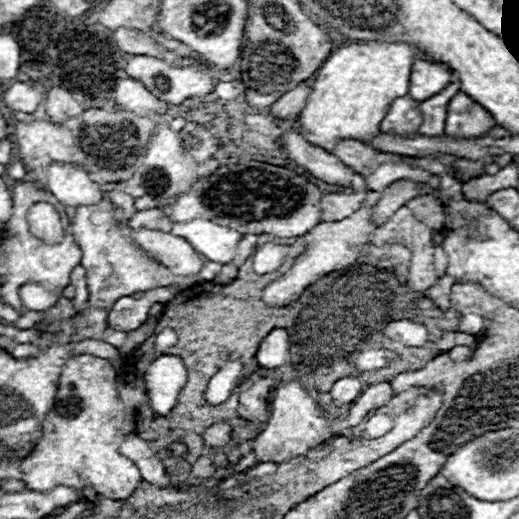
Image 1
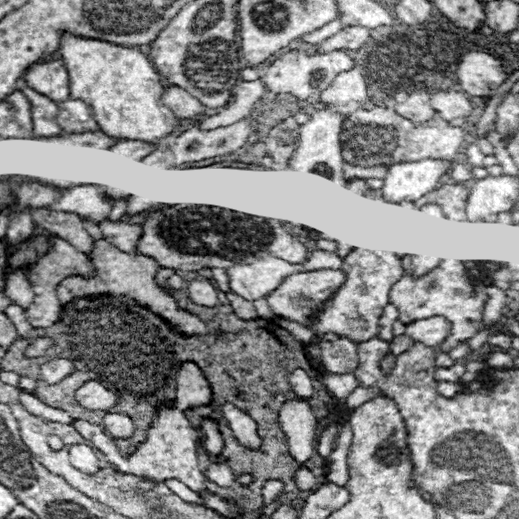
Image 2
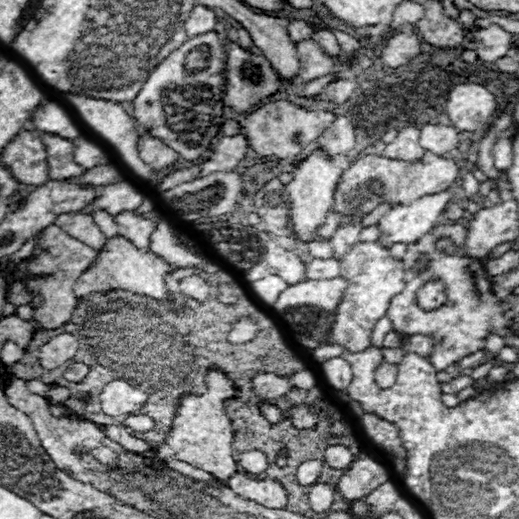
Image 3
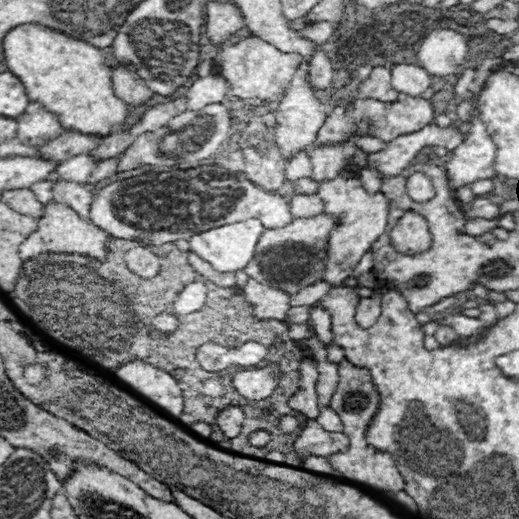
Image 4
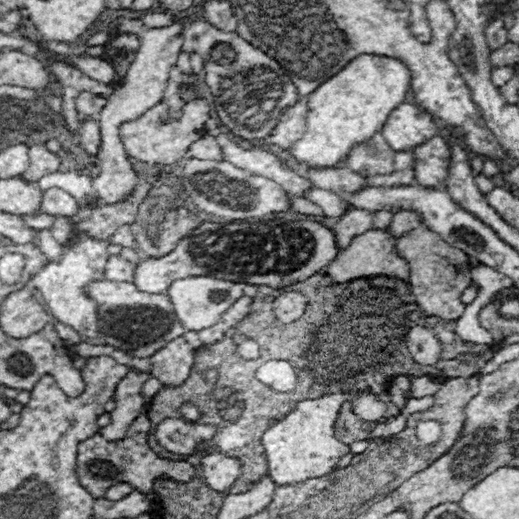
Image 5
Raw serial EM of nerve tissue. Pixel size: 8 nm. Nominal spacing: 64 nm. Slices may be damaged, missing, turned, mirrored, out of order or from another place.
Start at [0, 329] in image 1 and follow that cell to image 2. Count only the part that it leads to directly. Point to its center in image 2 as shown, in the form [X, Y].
[455, 374]

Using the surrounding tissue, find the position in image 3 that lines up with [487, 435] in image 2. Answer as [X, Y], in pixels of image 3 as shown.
[491, 438]

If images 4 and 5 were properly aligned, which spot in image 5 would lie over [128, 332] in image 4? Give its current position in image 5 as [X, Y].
[310, 374]

